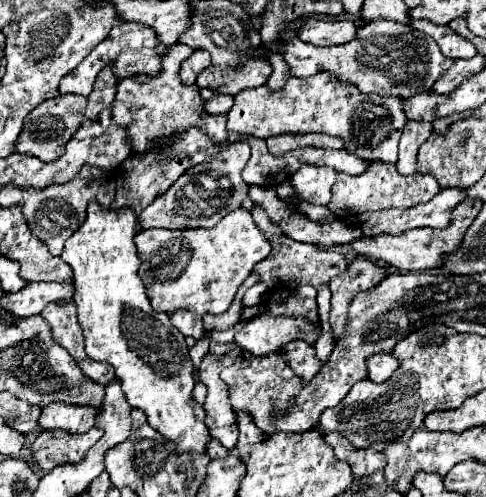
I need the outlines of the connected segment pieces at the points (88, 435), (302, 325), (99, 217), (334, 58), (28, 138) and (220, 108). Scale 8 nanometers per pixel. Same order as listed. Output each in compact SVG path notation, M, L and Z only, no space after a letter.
M92 428L84 434L64 434L62 430L40 430L32 450L32 460L40 472L50 472L58 464L80 462L90 446L98 442L102 430Z
M266 316L266 318L252 318L236 334L236 344L254 356L262 356L262 354L278 352L280 346L298 338L312 344L316 342L318 334L320 328L312 326L304 318Z
M90 202L88 216L84 224L66 240L62 260L74 270L74 302L78 308L78 324L84 332L86 354L96 362L106 362L114 368L116 378L132 408L142 410L148 416L148 424L158 430L166 440L174 442L176 454L198 452L204 454L208 442L212 440L208 426L204 424L206 412L194 400L194 364L188 356L188 346L184 336L170 324L168 314L152 310L146 288L138 276L138 250L134 244L136 236L136 216L130 208L106 210L98 202Z
M376 20L368 26L360 26L356 40L344 46L320 48L294 38L292 42L280 44L278 50L284 54L292 76L306 78L326 70L342 82L352 82L360 88L360 92L398 96L402 100L414 98L416 94L430 94L436 78L440 78L440 74L444 74L452 66L452 60L448 60L440 52L438 44L430 36L390 20Z
M62 94L58 98L42 102L24 120L24 130L16 142L16 152L36 156L42 162L52 162L52 160L60 158L64 154L68 140L74 136L74 132L84 122L84 110L86 110L86 98L80 94Z
M214 94L210 100L208 100L208 112L210 114L224 114L224 112L228 112L230 108L232 108L232 104L234 104L234 96L224 96L224 94Z

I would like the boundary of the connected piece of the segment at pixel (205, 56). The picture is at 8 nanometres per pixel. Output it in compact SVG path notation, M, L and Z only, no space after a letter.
M194 50L192 56L182 62L182 68L180 68L180 78L182 78L182 82L192 84L192 82L196 80L196 76L198 76L206 66L210 66L210 54L208 54L206 50Z

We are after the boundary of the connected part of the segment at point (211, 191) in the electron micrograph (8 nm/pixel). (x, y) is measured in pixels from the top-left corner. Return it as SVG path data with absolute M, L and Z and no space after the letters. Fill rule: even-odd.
M240 142L226 146L216 158L210 162L202 162L190 170L186 170L160 198L156 198L142 214L142 228L212 228L218 224L228 212L242 206L248 198L250 186L242 180L242 164L238 158Z

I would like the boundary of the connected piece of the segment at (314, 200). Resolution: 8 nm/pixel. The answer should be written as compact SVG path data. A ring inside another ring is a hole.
M304 164L298 172L290 176L294 196L308 204L328 204L332 200L332 186L338 178L338 172L328 166Z

